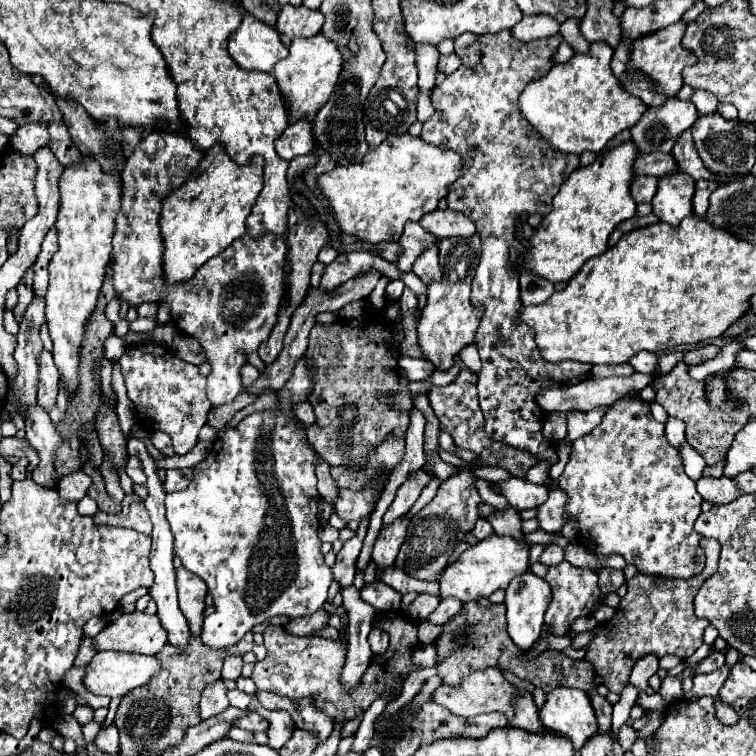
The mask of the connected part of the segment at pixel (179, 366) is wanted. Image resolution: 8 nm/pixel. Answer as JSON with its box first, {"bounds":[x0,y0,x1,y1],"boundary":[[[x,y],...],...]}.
{"bounds":[118,344,212,454],"boundary":[[[136,344],[128,346],[124,356],[118,360],[126,382],[128,398],[134,406],[150,406],[140,418],[146,430],[162,430],[172,438],[176,454],[190,452],[198,442],[198,432],[208,420],[212,408],[206,398],[206,378],[198,372],[198,366],[180,360],[170,348],[158,344]]]}

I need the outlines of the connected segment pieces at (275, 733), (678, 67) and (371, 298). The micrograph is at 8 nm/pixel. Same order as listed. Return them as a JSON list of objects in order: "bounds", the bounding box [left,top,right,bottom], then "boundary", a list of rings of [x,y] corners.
[{"bounds":[248,697,296,750],"boundary":[[[257,697],[252,700],[248,708],[270,722],[270,730],[268,730],[270,742],[268,742],[268,746],[274,748],[274,750],[280,750],[286,744],[286,740],[290,738],[290,734],[294,732],[294,728],[296,728],[290,714],[284,712],[284,710],[270,711],[265,709]]]},{"bounds":[632,20,696,96],"boundary":[[[680,20],[668,28],[660,28],[652,34],[638,36],[632,40],[632,64],[634,68],[640,68],[648,78],[654,80],[660,92],[666,96],[676,96],[680,86],[682,86],[682,68],[696,64],[696,54],[692,54],[688,48],[682,46],[682,36],[686,32],[686,22]]]},{"bounds":[367,276,390,310],"boundary":[[[385,276],[378,281],[376,287],[367,298],[371,309],[381,310],[385,306],[386,301],[384,294],[386,286],[389,284],[389,282],[390,280],[388,280],[388,278]]]}]

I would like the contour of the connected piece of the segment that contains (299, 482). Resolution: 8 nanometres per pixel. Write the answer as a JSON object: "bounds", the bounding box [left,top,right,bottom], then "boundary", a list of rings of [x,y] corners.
{"bounds":[166,358,332,648],"boundary":[[[302,358],[298,360],[292,378],[288,380],[285,386],[277,392],[280,406],[280,412],[254,412],[250,416],[246,416],[238,426],[226,430],[220,438],[216,438],[210,446],[208,456],[194,468],[194,480],[190,482],[190,486],[186,490],[174,492],[166,496],[166,518],[172,526],[172,534],[174,534],[174,552],[176,556],[180,556],[182,566],[194,574],[198,574],[200,578],[204,578],[210,596],[214,598],[214,608],[216,612],[210,614],[208,618],[204,618],[204,630],[202,630],[202,642],[210,648],[228,648],[238,644],[246,632],[250,632],[256,624],[268,622],[272,616],[288,616],[288,618],[302,618],[302,616],[310,616],[312,612],[320,610],[326,602],[326,594],[332,582],[332,572],[330,566],[326,566],[324,562],[324,554],[320,550],[320,536],[318,536],[318,490],[316,490],[316,474],[314,474],[314,466],[316,466],[316,452],[308,446],[304,432],[300,430],[294,414],[292,414],[292,404],[300,402],[300,400],[308,400],[308,392],[312,390],[310,384],[310,376],[308,376],[308,362]]]}

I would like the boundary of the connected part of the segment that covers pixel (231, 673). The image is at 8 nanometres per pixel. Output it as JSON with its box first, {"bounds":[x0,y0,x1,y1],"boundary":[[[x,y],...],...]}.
{"bounds":[222,656,242,680],"boundary":[[[230,656],[226,662],[224,662],[224,668],[222,668],[222,680],[238,680],[240,674],[242,674],[242,658],[238,656]]]}

